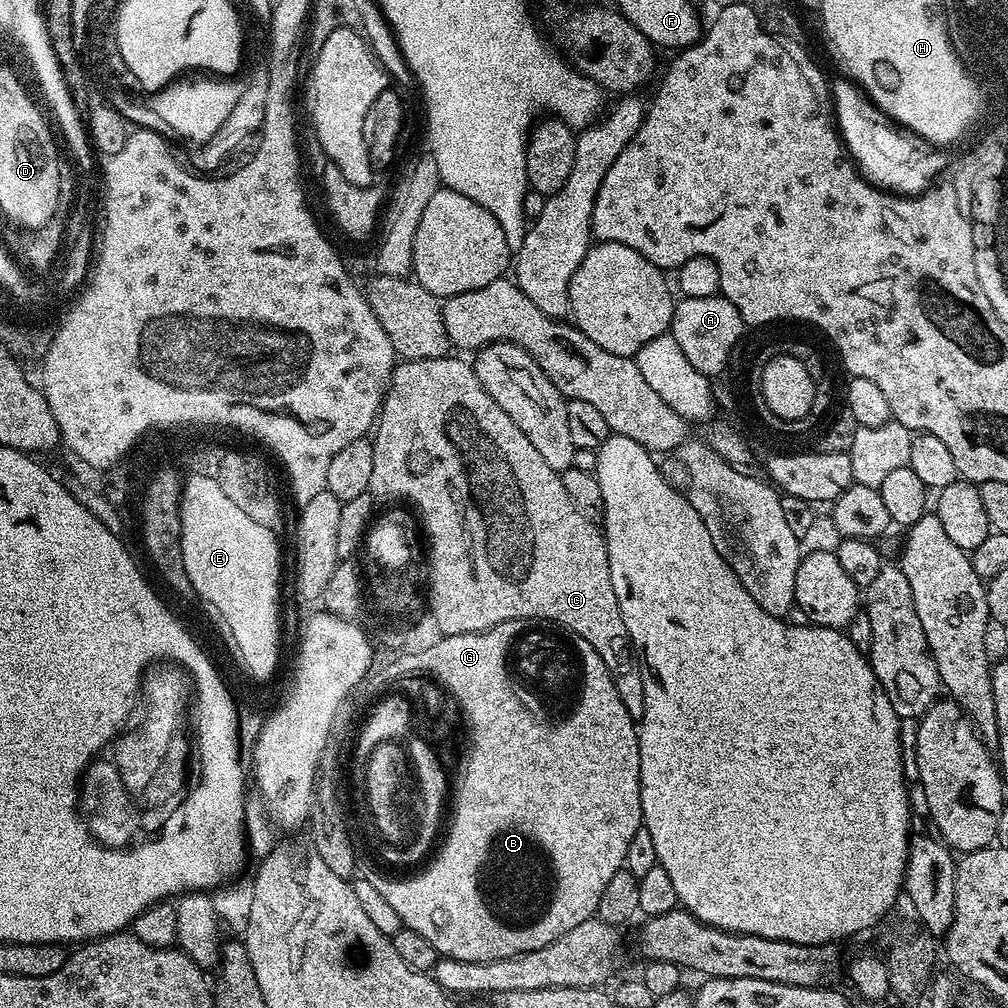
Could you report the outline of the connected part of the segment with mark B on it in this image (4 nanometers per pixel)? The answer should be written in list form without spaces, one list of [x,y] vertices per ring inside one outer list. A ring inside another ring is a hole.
[[[614,677],[601,681],[587,678],[587,683],[589,685],[584,688],[584,704],[580,704],[580,712],[576,712],[576,716],[572,716],[572,720],[568,720],[568,724],[556,724],[556,728],[548,728],[548,724],[540,724],[540,720],[532,720],[532,716],[528,716],[528,712],[524,712],[524,708],[520,708],[520,704],[516,704],[516,696],[512,696],[512,692],[508,692],[508,680],[448,680],[448,684],[452,684],[452,688],[456,688],[456,696],[460,696],[460,700],[464,700],[464,708],[468,708],[468,716],[472,716],[472,756],[468,756],[468,764],[464,764],[465,772],[460,772],[460,792],[456,792],[456,796],[460,796],[460,808],[456,808],[456,828],[452,828],[452,840],[448,840],[448,848],[444,848],[444,852],[440,852],[440,860],[431,860],[428,864],[428,876],[420,876],[420,880],[408,880],[408,884],[391,876],[383,879],[376,878],[370,882],[370,886],[376,887],[382,894],[382,898],[386,898],[386,902],[390,902],[391,908],[398,914],[401,925],[414,930],[414,934],[422,934],[422,938],[426,938],[426,942],[430,942],[430,946],[434,946],[434,950],[441,957],[454,958],[458,962],[498,962],[498,958],[514,958],[518,954],[526,954],[530,950],[542,950],[542,946],[550,946],[555,940],[562,938],[562,934],[574,930],[574,926],[582,926],[582,922],[593,919],[596,916],[598,902],[602,902],[602,893],[606,890],[610,878],[614,878],[614,874],[618,874],[624,868],[630,838],[634,838],[634,834],[642,827],[638,724],[637,721],[630,718],[626,706],[622,706],[622,698],[618,698],[618,690],[614,686]]]

